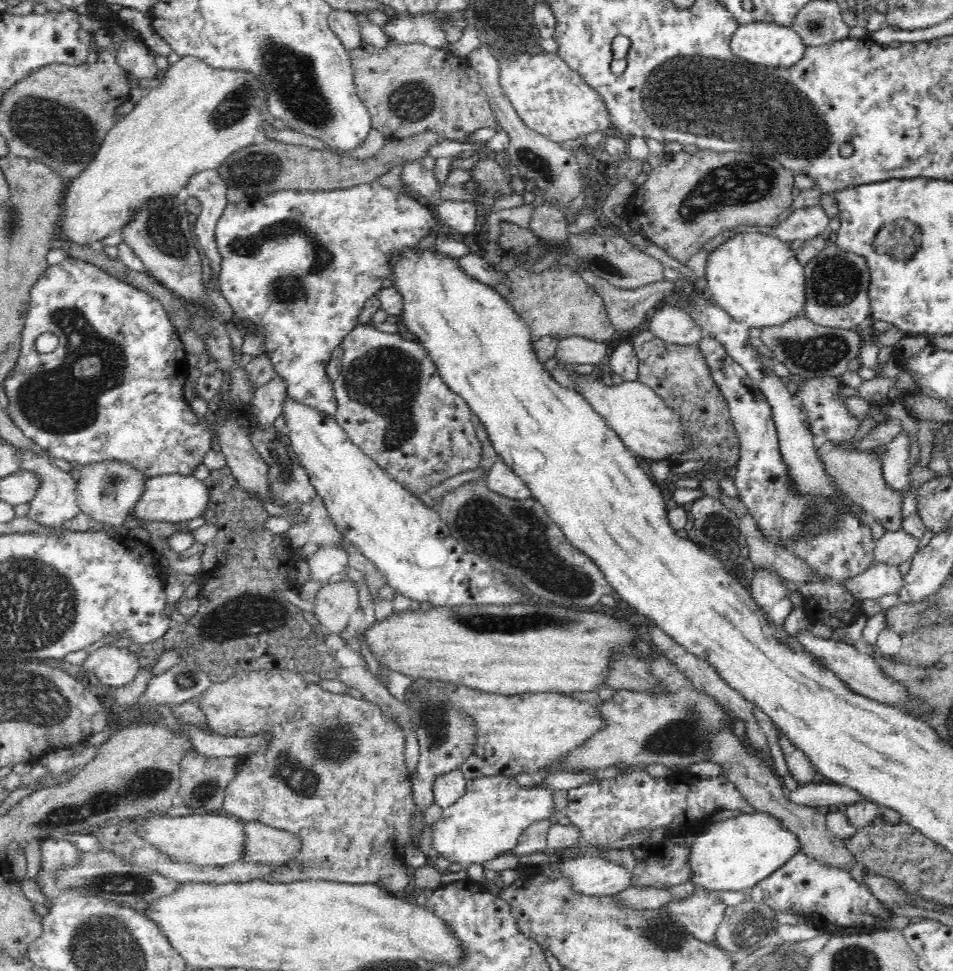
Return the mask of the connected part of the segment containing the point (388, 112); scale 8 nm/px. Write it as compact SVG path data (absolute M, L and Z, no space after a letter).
M389 42L386 48L375 48L363 44L361 48L349 53L354 71L357 96L366 105L374 129L382 132L386 138L399 140L420 132L435 132L439 140L470 142L472 134L480 128L494 128L496 114L482 89L476 69L470 65L467 57L454 56L444 48L433 48L424 42L396 44Z

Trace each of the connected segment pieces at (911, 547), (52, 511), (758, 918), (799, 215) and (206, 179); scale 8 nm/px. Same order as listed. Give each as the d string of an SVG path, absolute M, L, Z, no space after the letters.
M887 531L875 542L874 556L876 563L899 566L907 560L912 560L920 548L918 538L912 534L900 531Z
M18 448L18 451L21 452L22 469L36 471L40 473L42 478L42 486L38 495L29 503L30 511L27 518L34 520L46 528L61 527L65 521L73 519L80 512L79 505L76 501L77 481L72 479L70 473L54 465L48 455L42 454L42 456L35 456L35 454L21 450L21 448Z
M742 900L723 912L716 932L717 946L728 952L753 952L775 940L777 912L766 903Z
M808 206L794 210L785 220L780 224L755 227L751 225L750 228L746 226L738 226L732 230L724 230L724 232L732 232L732 234L746 233L746 232L759 232L768 233L769 235L776 236L785 243L792 243L794 240L808 240L815 236L827 234L828 222L830 218L824 212L822 207Z
M218 169L204 170L194 174L185 189L185 195L198 197L202 201L201 213L192 218L192 229L209 260L211 280L221 292L218 276L221 268L221 256L217 249L215 228L227 205L228 185L219 175Z

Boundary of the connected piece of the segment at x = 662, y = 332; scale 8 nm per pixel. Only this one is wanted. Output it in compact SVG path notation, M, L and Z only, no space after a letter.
M670 305L657 307L650 316L649 330L672 344L698 347L705 332L690 313Z

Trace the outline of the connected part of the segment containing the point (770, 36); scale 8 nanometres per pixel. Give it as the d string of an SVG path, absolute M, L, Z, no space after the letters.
M751 23L741 25L731 39L731 50L735 56L756 65L791 68L805 56L806 46L802 38L790 27L775 23Z

